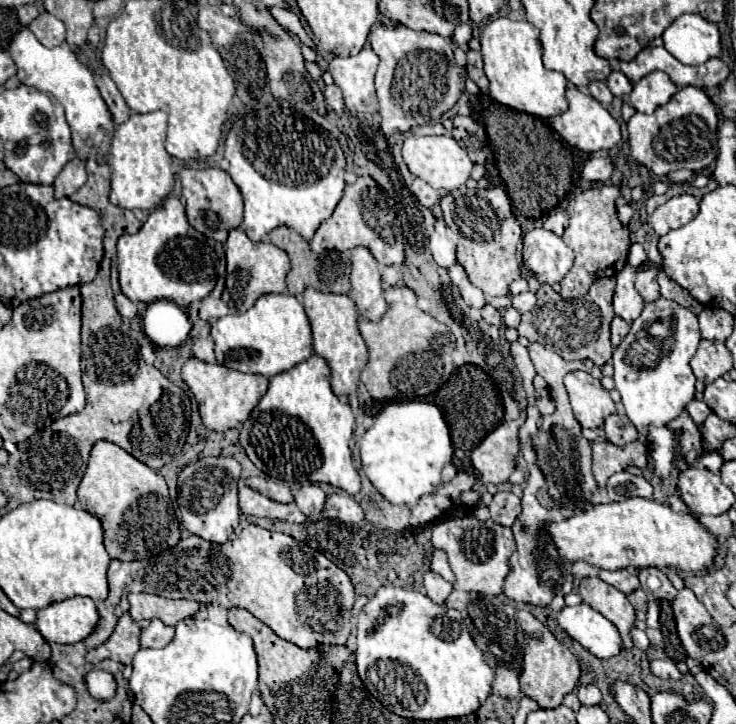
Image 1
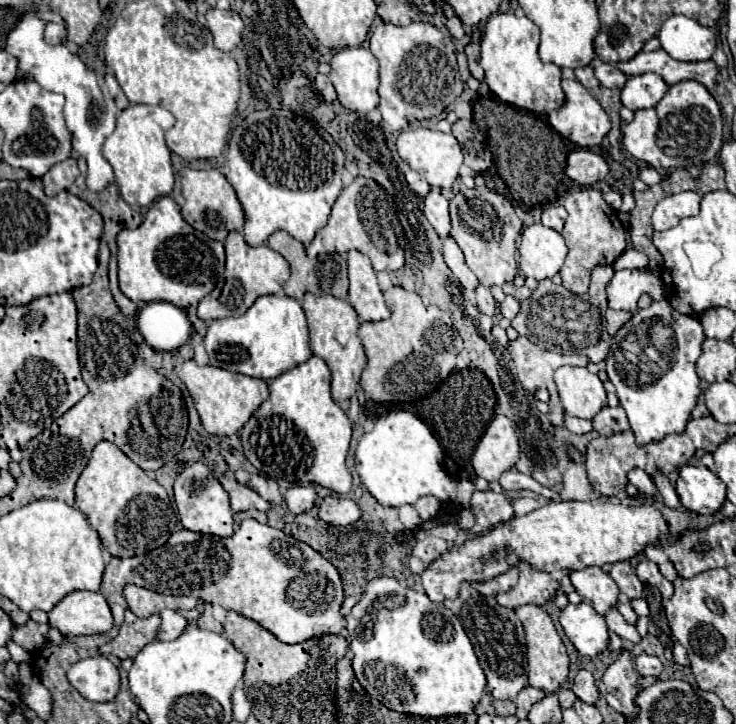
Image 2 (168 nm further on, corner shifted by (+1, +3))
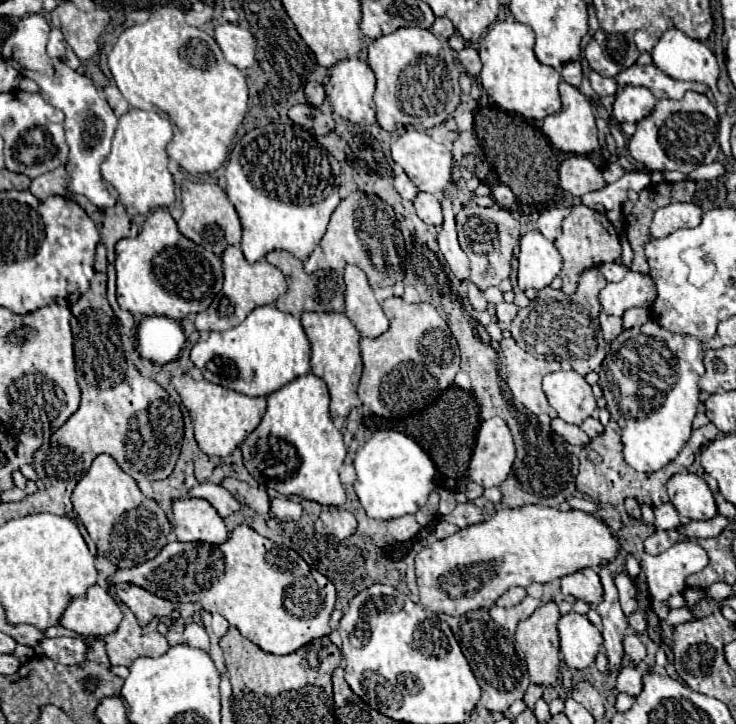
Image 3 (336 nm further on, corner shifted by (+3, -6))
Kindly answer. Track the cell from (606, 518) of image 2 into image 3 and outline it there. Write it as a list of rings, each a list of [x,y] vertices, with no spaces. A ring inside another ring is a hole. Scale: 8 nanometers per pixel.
[[[524,506],[500,510],[482,524],[424,546],[416,556],[420,604],[432,612],[460,616],[476,608],[492,608],[512,586],[552,582],[584,568],[614,562],[620,552],[618,538],[606,522],[584,510],[558,510]]]

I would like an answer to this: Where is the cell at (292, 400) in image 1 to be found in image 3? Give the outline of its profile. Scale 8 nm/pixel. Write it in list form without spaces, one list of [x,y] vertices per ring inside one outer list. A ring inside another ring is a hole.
[[[308,372],[272,392],[266,400],[268,408],[262,422],[240,446],[246,470],[258,484],[274,488],[280,494],[296,494],[318,504],[342,506],[346,502],[346,492],[338,470],[346,458],[346,444],[342,432],[330,418],[326,382]]]

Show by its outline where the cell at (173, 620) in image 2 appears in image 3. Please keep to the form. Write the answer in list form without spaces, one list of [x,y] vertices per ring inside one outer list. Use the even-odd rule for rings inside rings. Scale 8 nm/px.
[[[188,624],[184,628],[184,632],[174,632],[174,630],[168,630],[166,634],[166,640],[170,646],[176,646],[176,644],[184,644],[184,646],[196,646],[196,648],[202,648],[208,652],[208,646],[210,646],[210,640],[208,640],[208,634],[202,626],[198,624]]]

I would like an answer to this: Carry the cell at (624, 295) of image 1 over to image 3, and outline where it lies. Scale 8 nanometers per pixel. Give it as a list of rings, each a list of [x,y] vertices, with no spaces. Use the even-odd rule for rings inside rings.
[[[630,270],[620,282],[610,282],[600,290],[600,304],[606,314],[622,316],[630,308],[652,308],[656,298],[654,280]]]

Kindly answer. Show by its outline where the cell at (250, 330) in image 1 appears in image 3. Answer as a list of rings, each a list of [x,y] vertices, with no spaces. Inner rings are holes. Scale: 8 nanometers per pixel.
[[[258,306],[242,324],[224,332],[210,332],[206,340],[198,340],[190,358],[208,382],[246,396],[268,396],[310,370],[310,344],[300,318],[276,306]]]

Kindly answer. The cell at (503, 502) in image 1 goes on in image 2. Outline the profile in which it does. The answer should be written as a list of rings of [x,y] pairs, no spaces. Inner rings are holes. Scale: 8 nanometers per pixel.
[[[474,491],[470,499],[470,509],[476,517],[476,525],[484,527],[480,531],[486,531],[498,523],[504,523],[514,517],[512,503],[504,497],[504,493],[494,491]]]

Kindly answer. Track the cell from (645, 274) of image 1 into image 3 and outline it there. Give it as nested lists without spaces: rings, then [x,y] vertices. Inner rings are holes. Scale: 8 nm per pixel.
[[[630,308],[624,314],[624,328],[634,328],[634,326],[642,326],[650,320],[650,310],[648,308]]]

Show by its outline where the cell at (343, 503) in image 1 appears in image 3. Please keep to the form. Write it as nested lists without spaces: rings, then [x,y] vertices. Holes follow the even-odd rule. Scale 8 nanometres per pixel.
[[[336,506],[324,508],[320,518],[316,520],[316,532],[332,534],[338,540],[348,538],[354,530],[356,530],[356,518],[352,512],[344,508],[336,508]]]

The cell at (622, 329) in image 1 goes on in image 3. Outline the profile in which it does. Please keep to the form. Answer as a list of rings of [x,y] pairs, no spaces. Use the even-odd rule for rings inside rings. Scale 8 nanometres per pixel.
[[[600,312],[600,330],[602,330],[602,334],[604,334],[604,340],[606,340],[606,342],[612,342],[612,340],[624,330],[622,318],[608,316],[608,314]]]

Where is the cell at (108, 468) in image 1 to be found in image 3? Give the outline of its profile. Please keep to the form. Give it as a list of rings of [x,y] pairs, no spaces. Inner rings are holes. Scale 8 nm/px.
[[[100,454],[94,458],[90,470],[82,476],[72,492],[76,516],[86,526],[98,552],[104,554],[118,568],[132,568],[152,560],[168,542],[170,522],[156,500],[146,498],[136,480],[128,476],[112,456]]]

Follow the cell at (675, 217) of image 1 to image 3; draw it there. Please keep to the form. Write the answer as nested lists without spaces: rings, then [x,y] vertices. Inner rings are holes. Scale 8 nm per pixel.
[[[672,202],[664,208],[658,208],[654,212],[650,234],[652,238],[666,238],[674,230],[680,228],[694,228],[702,220],[702,210],[696,204],[688,202]]]

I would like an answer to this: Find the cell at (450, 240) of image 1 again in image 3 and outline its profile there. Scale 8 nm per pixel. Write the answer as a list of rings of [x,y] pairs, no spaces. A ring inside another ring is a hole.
[[[420,192],[414,200],[414,208],[418,212],[418,216],[426,222],[426,224],[432,224],[436,228],[442,226],[442,204],[438,200],[438,196],[434,194],[428,194],[428,192]]]

